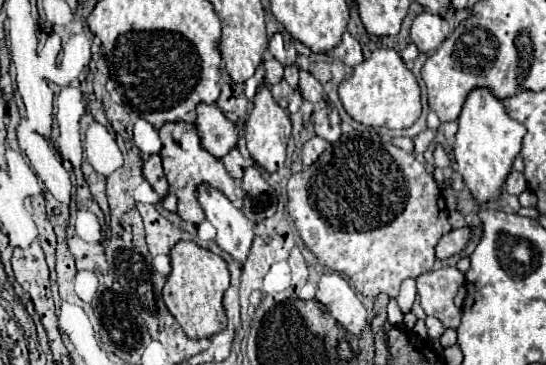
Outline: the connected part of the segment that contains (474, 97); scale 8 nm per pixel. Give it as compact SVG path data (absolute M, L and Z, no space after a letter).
M484 88L472 90L458 118L458 126L460 128L456 132L454 146L452 146L456 168L462 174L466 188L472 192L478 204L494 200L502 192L504 182L512 172L514 158L520 154L526 128L520 122L512 120L502 100L494 98L492 92Z

